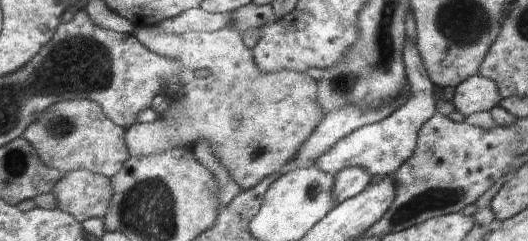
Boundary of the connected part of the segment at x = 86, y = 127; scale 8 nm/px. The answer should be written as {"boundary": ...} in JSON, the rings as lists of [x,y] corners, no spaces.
{"boundary":[[[75,99],[51,106],[23,137],[33,144],[49,166],[67,173],[85,169],[113,179],[132,157],[126,136],[126,128],[116,123],[100,102]]]}

